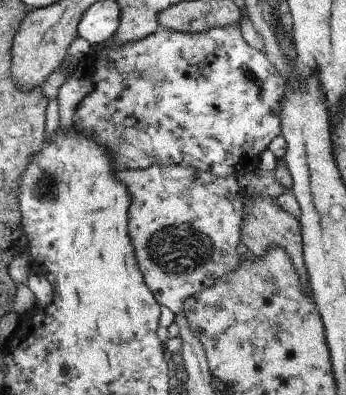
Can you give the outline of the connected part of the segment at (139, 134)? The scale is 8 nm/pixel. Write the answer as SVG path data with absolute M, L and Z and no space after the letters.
M238 26L212 27L201 33L183 33L160 28L154 34L134 42L116 46L112 46L112 42L110 42L107 47L104 44L97 45L91 50L91 53L91 57L96 61L96 69L91 78L94 82L94 88L84 95L77 106L73 126L76 131L97 141L101 147L107 150L115 170L147 169L152 165L162 164L194 167L195 169L210 171L219 177L242 175L245 172L251 173L259 164L260 154L269 148L270 142L282 132L281 111L284 108L287 82L268 62L264 50L258 52L252 46L248 46L248 42L242 38L242 32Z

